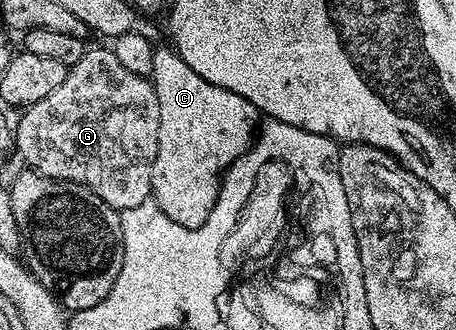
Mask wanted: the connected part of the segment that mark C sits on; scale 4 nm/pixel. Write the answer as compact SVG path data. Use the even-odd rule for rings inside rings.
M157 45L153 52L153 70L150 75L152 86L157 92L160 119L158 120L157 154L153 158L151 197L176 226L198 228L206 224L220 191L222 175L232 163L238 161L258 133L258 111L250 100L202 80L186 60L177 54L171 45Z

